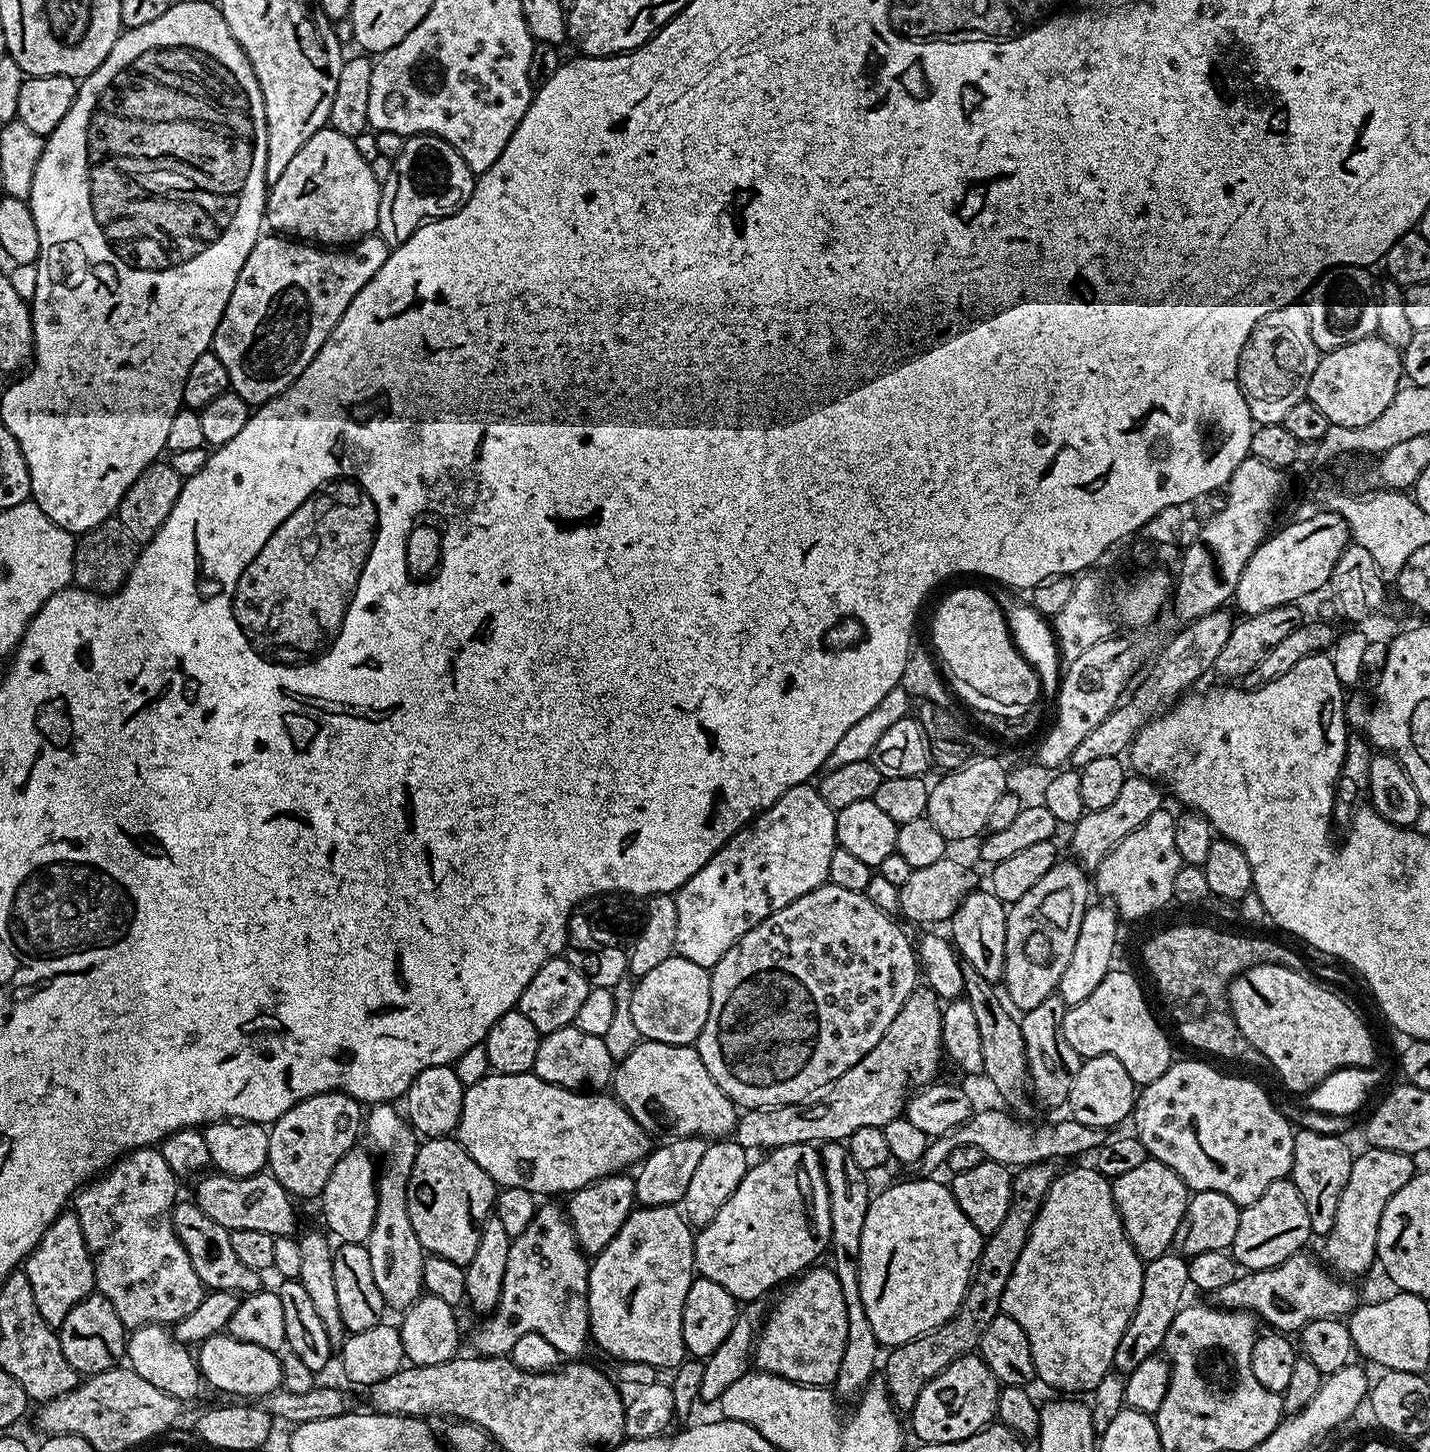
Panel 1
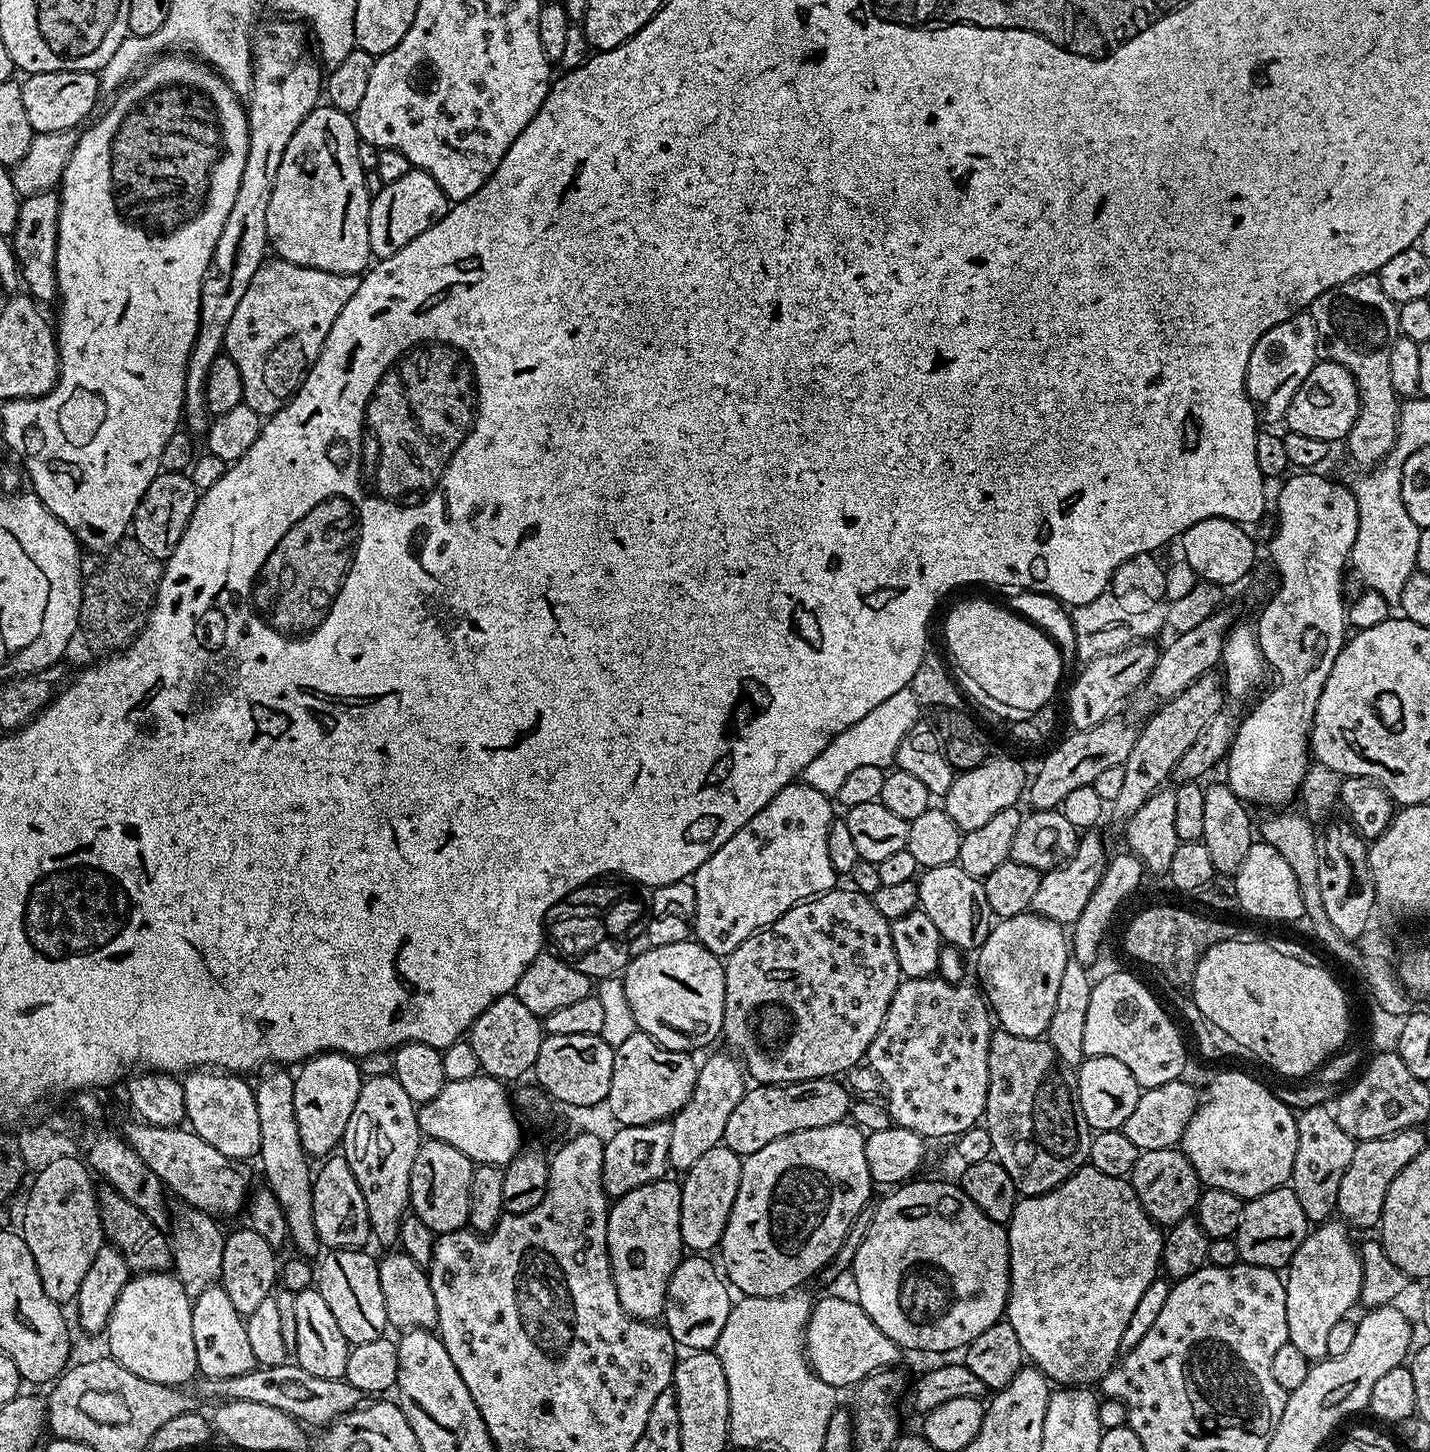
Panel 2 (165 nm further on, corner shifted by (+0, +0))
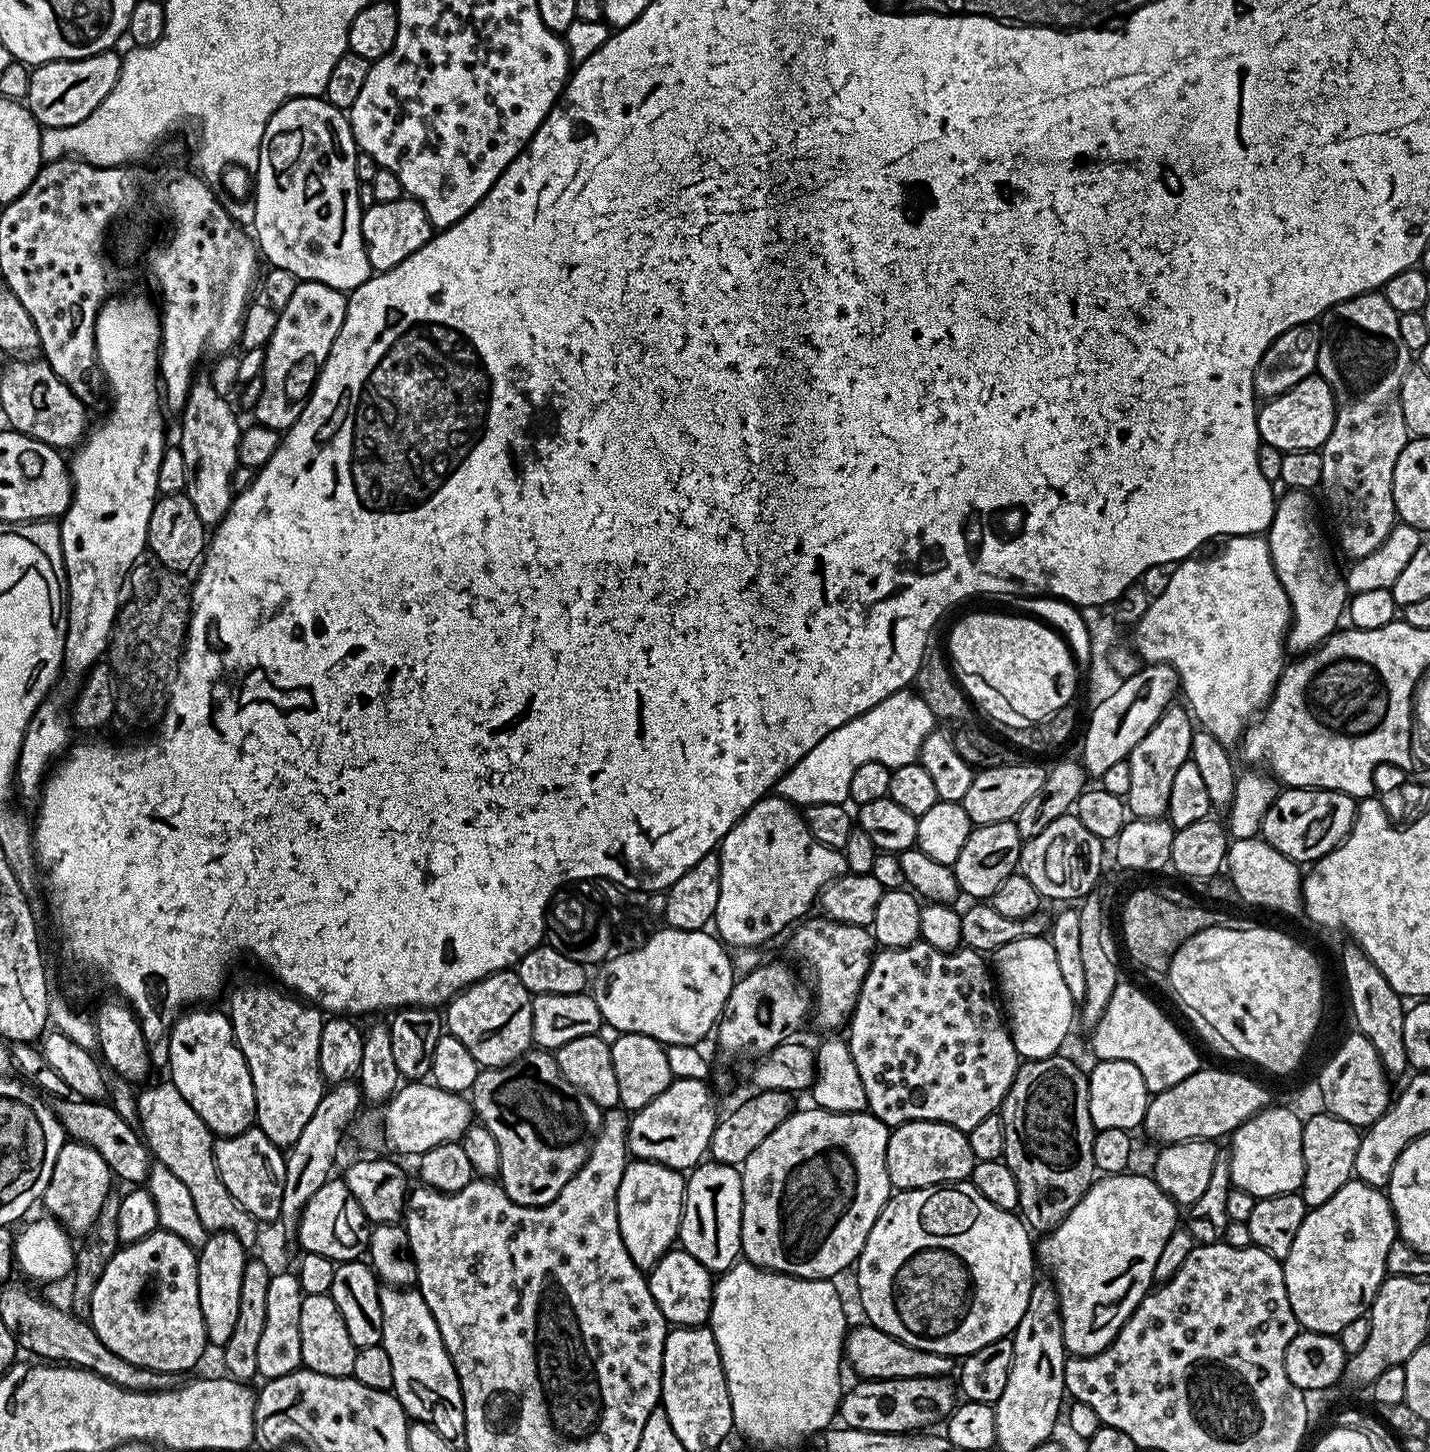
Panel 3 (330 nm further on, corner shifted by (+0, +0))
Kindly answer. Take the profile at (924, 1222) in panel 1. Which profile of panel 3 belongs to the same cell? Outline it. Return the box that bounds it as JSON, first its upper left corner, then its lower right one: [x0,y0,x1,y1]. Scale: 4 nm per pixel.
[854,1180,1038,1358]

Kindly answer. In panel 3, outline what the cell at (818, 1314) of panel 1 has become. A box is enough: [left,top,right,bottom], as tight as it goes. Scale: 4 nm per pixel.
[843,1322,954,1380]

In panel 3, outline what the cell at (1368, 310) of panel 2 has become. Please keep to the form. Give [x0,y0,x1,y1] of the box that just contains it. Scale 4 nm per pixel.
[1316,290,1414,562]

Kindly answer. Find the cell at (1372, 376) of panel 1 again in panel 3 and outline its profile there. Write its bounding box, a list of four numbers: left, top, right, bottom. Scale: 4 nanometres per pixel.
[1256,374,1336,452]

